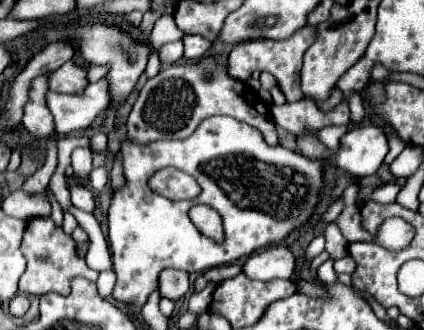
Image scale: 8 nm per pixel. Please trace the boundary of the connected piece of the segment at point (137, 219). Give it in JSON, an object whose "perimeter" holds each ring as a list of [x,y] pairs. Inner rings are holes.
{"perimeter":[[[209,117],[197,127],[197,131],[191,137],[181,141],[153,141],[153,143],[141,145],[131,139],[123,139],[119,153],[123,161],[125,185],[113,191],[111,205],[107,211],[109,243],[111,243],[115,273],[117,273],[113,299],[121,303],[131,303],[137,307],[143,307],[149,295],[159,289],[159,273],[167,267],[183,269],[187,273],[203,273],[205,269],[211,269],[211,267],[235,263],[237,259],[247,257],[269,243],[279,243],[285,235],[289,235],[289,231],[293,231],[295,227],[299,227],[309,219],[321,189],[321,165],[317,161],[311,161],[281,145],[275,145],[275,147],[267,145],[255,127],[235,121],[233,117]],[[163,167],[175,167],[195,177],[203,189],[201,195],[197,199],[171,201],[167,197],[161,197],[153,189],[149,189],[147,181],[153,177],[153,173],[157,173]],[[199,203],[205,203],[217,209],[219,215],[223,217],[225,241],[221,245],[201,235],[191,223],[187,213],[193,205],[199,205]]]}

